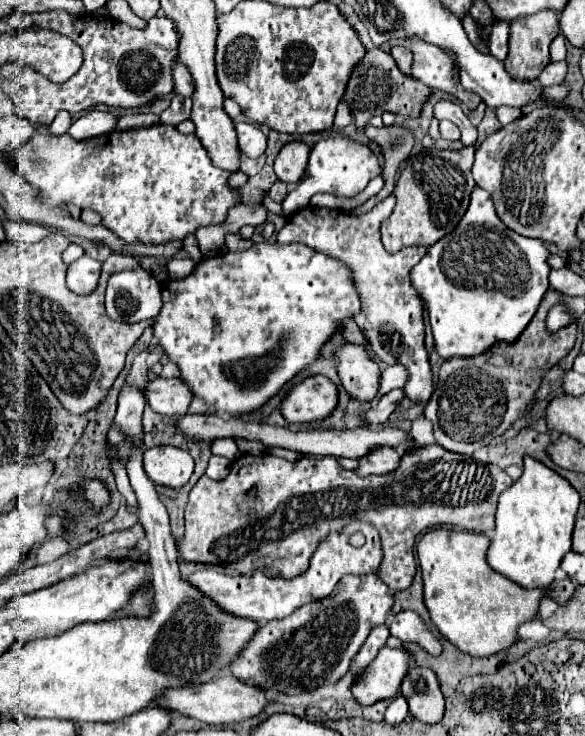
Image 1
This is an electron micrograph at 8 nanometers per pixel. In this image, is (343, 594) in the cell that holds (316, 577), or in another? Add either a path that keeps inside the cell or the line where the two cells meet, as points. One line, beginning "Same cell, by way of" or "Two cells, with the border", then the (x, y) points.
Two cells, with the border (295, 611), (305, 604), (317, 602), (317, 600), (323, 600), (323, 598), (330, 596), (344, 575), (378, 575)

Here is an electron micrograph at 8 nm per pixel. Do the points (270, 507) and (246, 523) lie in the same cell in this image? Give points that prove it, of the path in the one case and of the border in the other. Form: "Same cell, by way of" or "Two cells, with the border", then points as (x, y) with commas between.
Same cell, by way of (258, 516)

